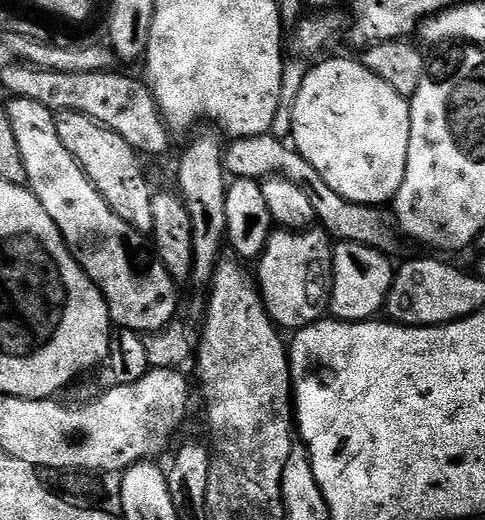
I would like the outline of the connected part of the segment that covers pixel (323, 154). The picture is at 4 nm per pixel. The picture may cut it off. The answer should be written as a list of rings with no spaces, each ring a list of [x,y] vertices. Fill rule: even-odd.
[[[336,57],[333,61],[321,60],[308,70],[302,89],[293,107],[291,144],[304,156],[306,163],[326,179],[330,191],[338,191],[342,199],[359,205],[384,207],[395,198],[398,187],[406,175],[406,155],[410,147],[409,98],[398,95],[390,83],[378,79],[359,60]]]

